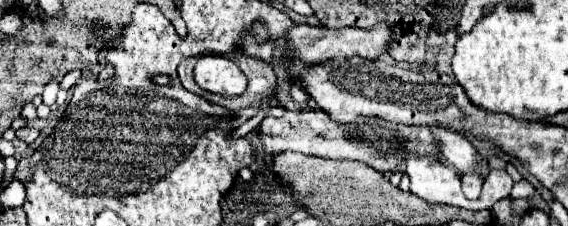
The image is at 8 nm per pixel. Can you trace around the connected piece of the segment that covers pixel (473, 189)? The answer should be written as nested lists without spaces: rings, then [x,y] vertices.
[[[463,175],[463,193],[467,199],[477,199],[479,193],[481,193],[481,185],[483,185],[483,179],[477,177],[477,175]]]

